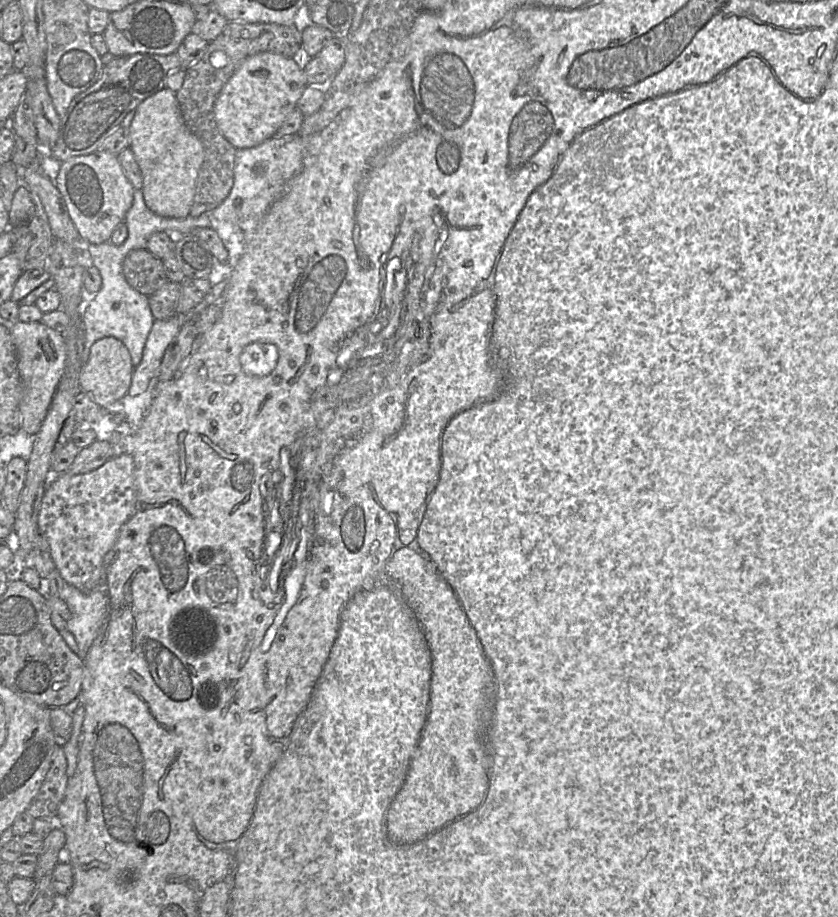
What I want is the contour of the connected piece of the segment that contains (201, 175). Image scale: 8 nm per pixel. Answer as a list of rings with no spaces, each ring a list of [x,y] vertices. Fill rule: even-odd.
[[[228,21],[222,33],[209,43],[203,57],[186,69],[183,85],[175,96],[184,122],[204,148],[204,161],[199,169],[189,216],[198,217],[217,208],[234,183],[236,148],[220,133],[214,115],[214,103],[222,88],[249,56],[272,52],[292,58],[300,48],[301,33],[294,25]]]

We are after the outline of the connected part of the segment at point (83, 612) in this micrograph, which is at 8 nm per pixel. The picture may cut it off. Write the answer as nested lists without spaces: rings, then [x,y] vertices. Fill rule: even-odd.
[[[64,581],[62,600],[71,612],[67,630],[74,636],[83,660],[109,614],[106,589],[85,593]]]

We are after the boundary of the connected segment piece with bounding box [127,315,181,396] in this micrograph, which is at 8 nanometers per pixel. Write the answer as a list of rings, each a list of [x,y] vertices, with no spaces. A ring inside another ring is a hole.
[[[178,315],[164,320],[155,319],[145,343],[142,360],[133,371],[128,395],[137,396],[147,390],[149,381],[156,377],[164,353],[180,327]]]

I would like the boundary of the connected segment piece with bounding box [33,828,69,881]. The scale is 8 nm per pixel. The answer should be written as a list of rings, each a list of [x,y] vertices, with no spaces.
[[[54,828],[43,840],[43,847],[37,855],[37,866],[33,879],[38,881],[60,862],[69,862],[69,855],[65,848],[66,836],[60,828]]]

